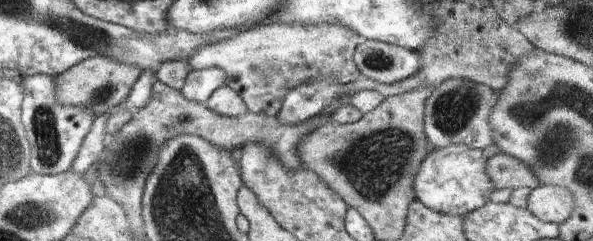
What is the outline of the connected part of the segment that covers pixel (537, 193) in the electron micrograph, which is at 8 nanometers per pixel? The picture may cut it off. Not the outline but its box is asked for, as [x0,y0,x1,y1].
[527,185,575,223]

